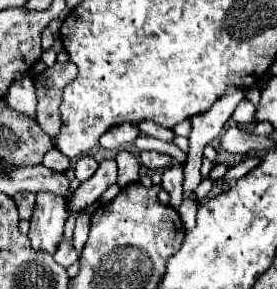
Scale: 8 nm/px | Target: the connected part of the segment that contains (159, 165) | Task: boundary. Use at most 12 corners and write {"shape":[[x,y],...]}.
{"shape":[[142,151],[140,161],[148,169],[164,169],[172,157]]}

